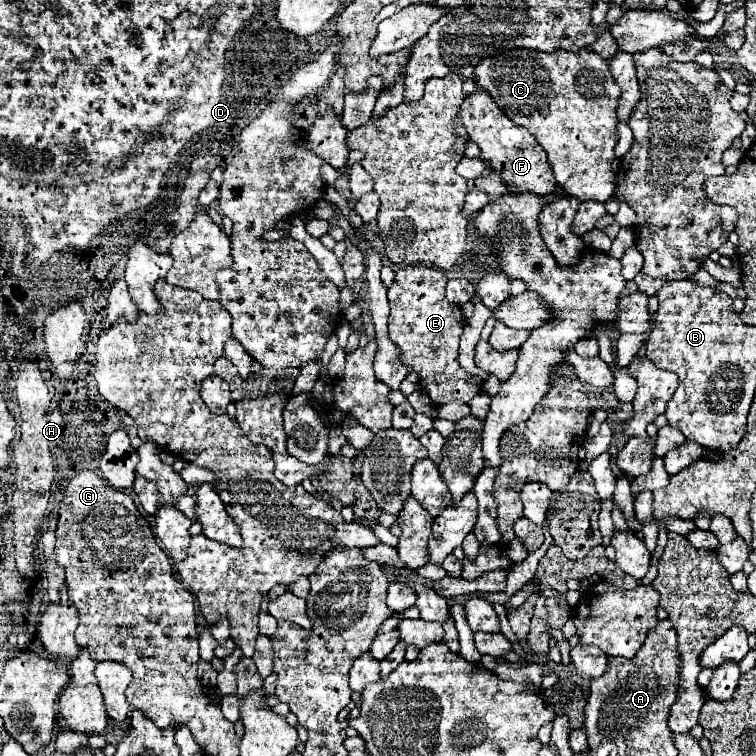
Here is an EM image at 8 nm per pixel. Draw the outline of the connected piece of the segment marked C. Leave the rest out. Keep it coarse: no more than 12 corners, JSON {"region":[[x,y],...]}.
{"region":[[518,48],[474,82],[582,202],[616,188],[620,86],[586,48]]}

